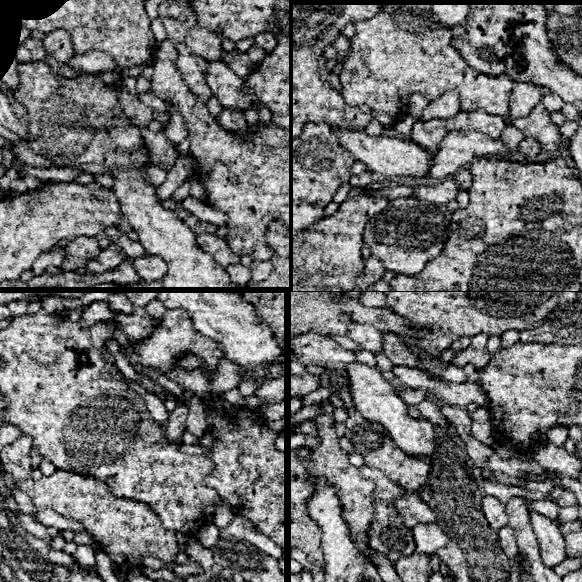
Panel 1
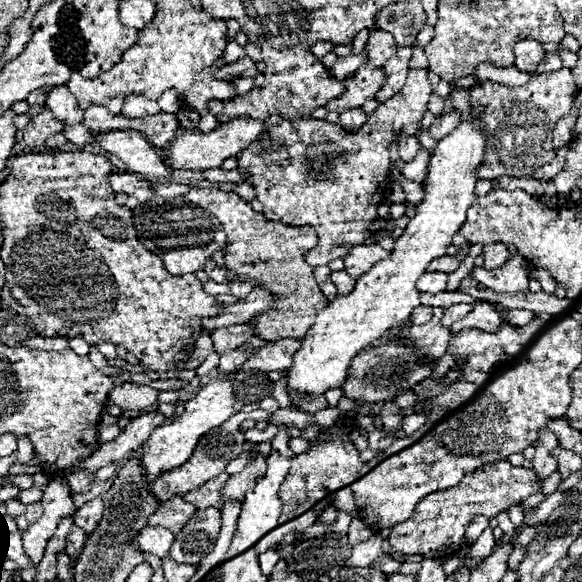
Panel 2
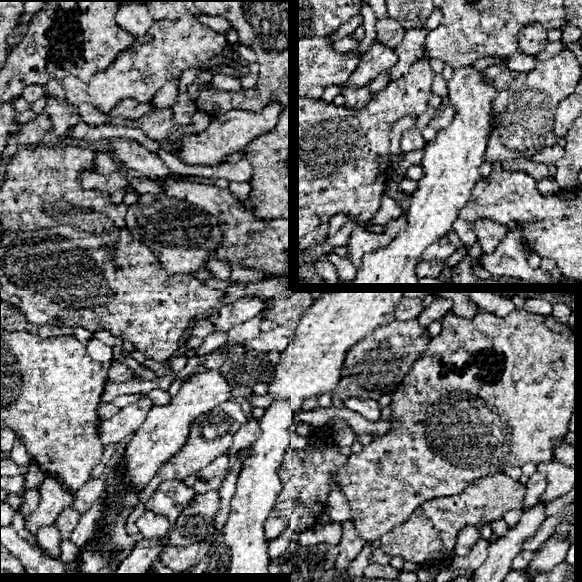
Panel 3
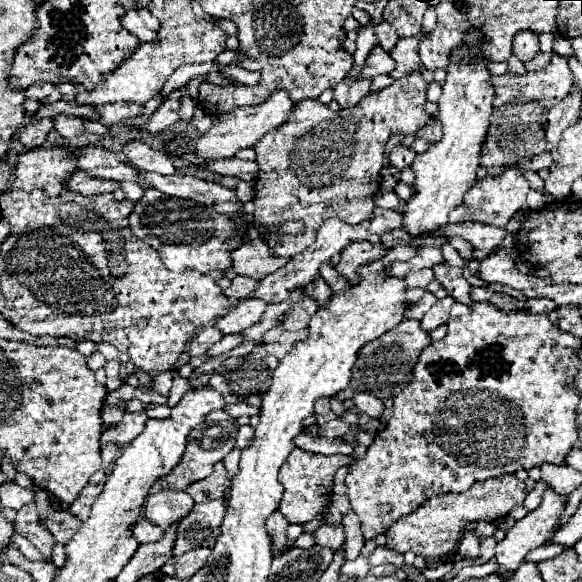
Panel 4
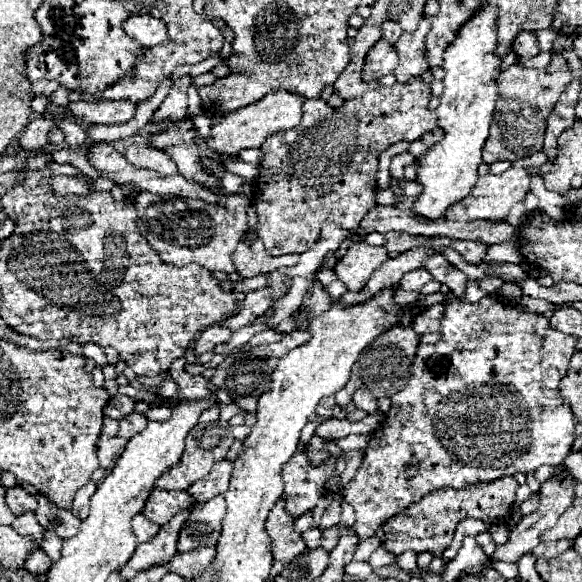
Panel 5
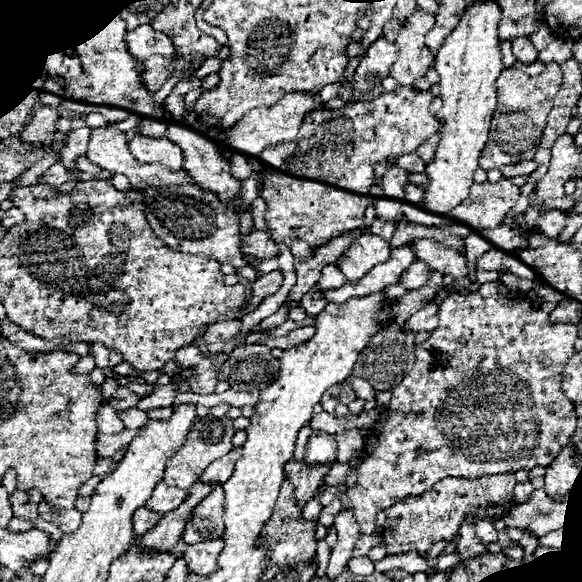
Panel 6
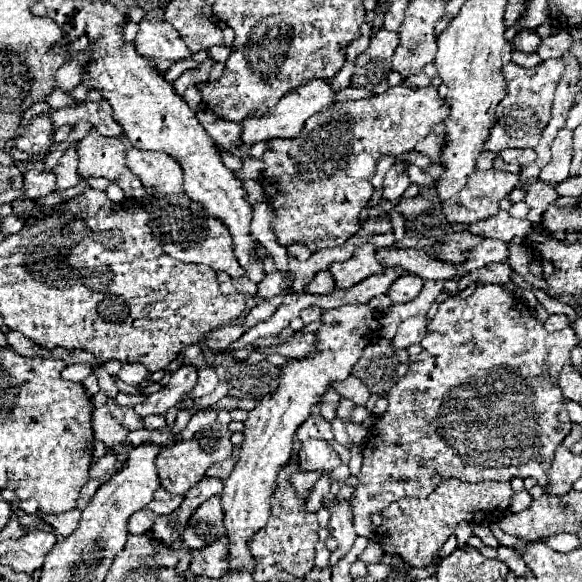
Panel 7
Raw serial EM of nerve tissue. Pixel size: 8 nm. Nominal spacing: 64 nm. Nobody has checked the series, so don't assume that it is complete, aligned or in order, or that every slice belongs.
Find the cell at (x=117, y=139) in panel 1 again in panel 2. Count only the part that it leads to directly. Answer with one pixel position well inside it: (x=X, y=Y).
(x=383, y=298)

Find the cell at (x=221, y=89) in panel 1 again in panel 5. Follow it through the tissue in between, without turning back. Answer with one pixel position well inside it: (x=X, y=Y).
(x=382, y=60)

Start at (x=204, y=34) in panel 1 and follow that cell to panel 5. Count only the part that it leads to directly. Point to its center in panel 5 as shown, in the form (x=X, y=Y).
(x=391, y=30)

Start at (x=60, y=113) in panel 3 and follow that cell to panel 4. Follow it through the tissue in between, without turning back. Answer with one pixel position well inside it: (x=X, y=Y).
(x=69, y=127)

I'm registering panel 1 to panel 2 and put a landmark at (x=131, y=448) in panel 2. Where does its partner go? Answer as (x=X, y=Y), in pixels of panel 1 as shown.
(x=455, y=442)

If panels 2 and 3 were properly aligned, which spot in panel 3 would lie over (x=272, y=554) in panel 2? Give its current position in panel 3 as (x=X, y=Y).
(x=277, y=551)

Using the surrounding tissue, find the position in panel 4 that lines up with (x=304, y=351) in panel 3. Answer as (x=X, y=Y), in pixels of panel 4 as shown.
(x=312, y=349)

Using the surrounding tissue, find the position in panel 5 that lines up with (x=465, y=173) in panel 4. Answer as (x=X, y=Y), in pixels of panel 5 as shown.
(x=465, y=173)

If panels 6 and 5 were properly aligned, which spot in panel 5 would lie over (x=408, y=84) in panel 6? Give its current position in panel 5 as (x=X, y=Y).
(x=410, y=79)

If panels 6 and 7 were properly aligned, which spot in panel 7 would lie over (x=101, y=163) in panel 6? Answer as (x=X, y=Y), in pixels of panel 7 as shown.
(x=97, y=173)

